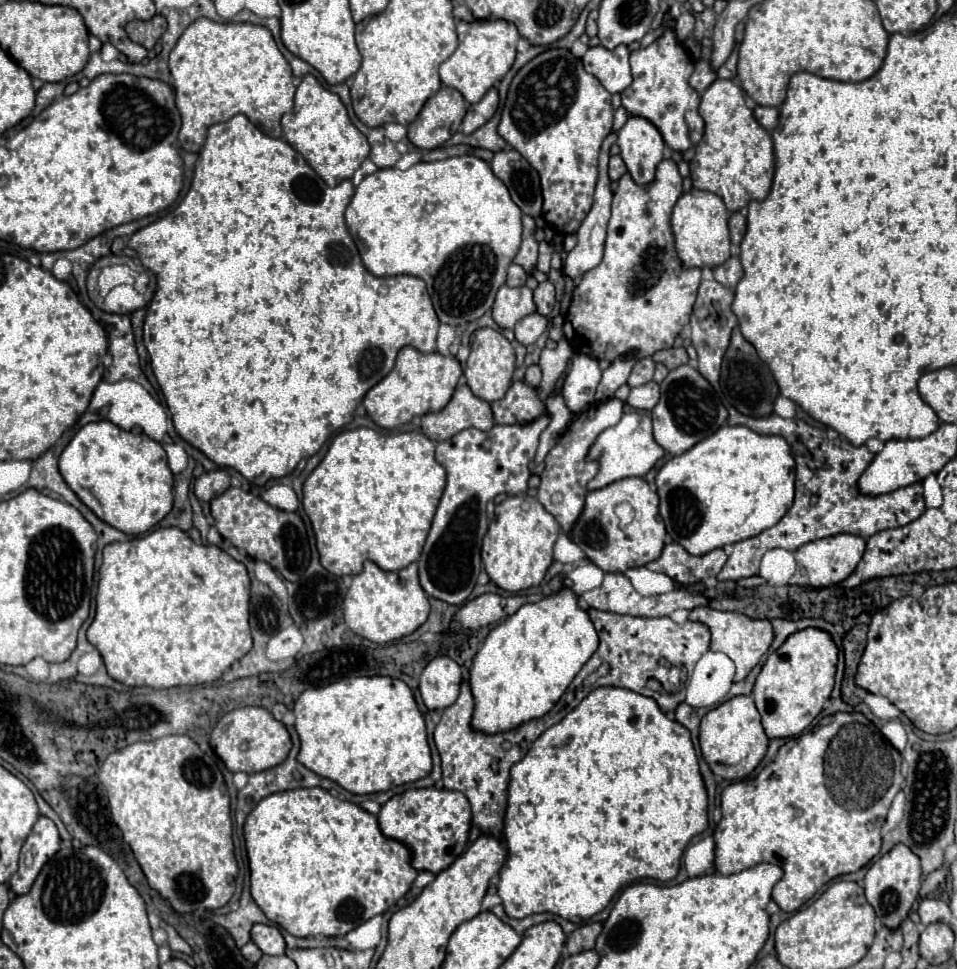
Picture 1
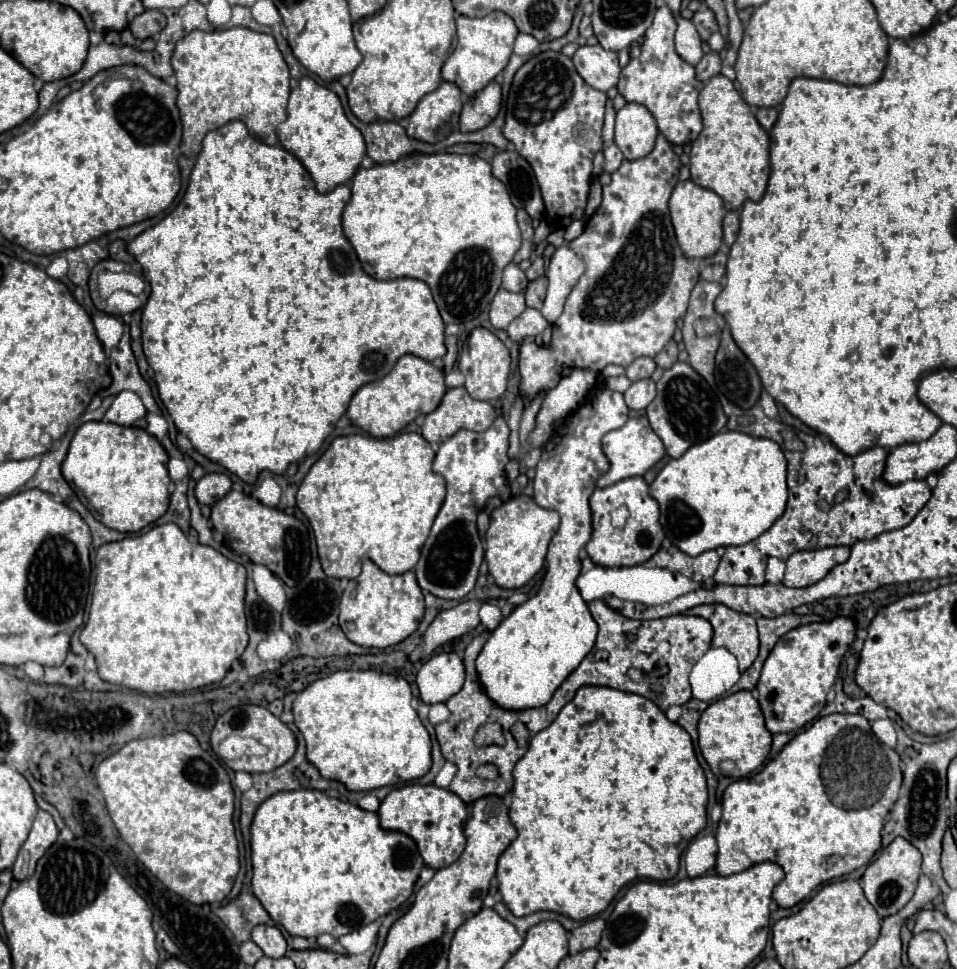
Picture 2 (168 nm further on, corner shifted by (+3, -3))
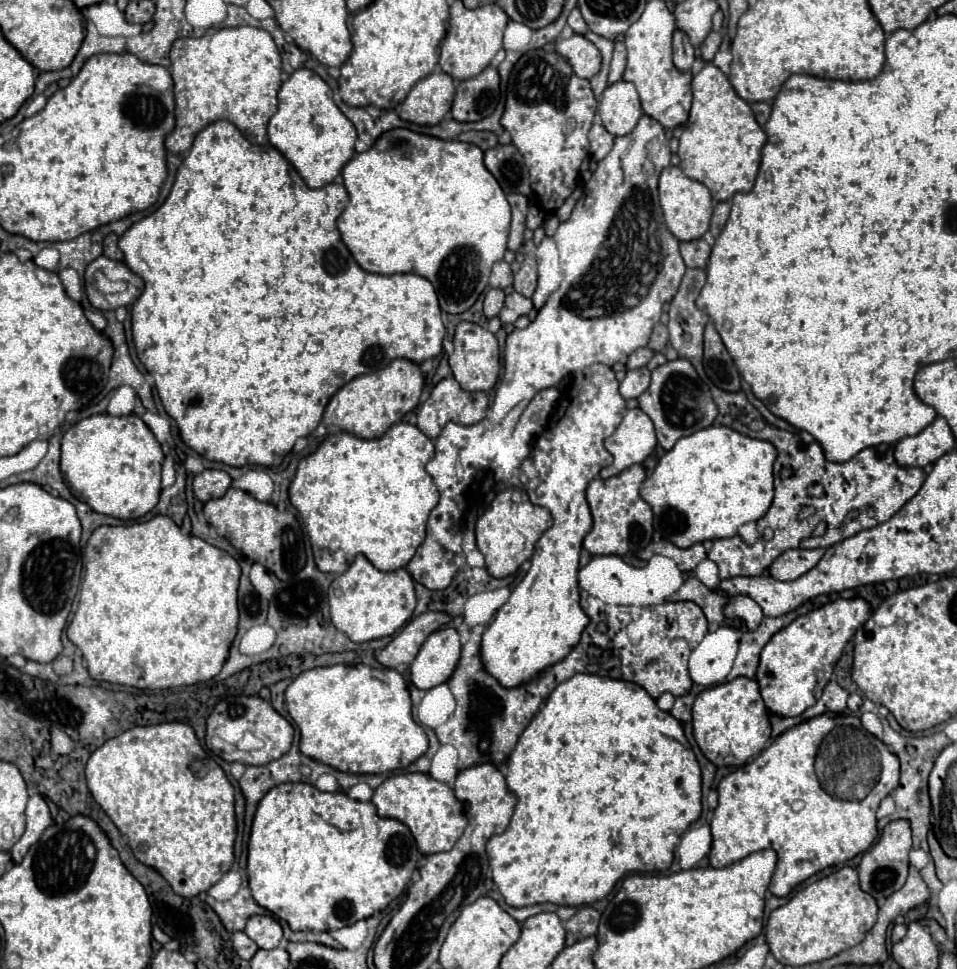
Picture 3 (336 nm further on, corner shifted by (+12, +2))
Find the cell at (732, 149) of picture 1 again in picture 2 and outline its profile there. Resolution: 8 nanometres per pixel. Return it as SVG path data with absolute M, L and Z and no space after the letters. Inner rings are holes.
M713 76L699 92L703 132L691 146L691 180L719 194L727 210L739 210L747 200L761 200L769 180L769 134L757 124L749 104L725 76Z

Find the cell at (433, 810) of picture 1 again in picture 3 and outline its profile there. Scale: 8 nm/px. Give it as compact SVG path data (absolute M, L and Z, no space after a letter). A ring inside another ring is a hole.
M398 773L388 777L374 791L372 803L376 805L380 817L398 819L408 825L420 853L424 855L450 851L468 825L466 803L456 799L454 791L446 783L432 779L428 773Z

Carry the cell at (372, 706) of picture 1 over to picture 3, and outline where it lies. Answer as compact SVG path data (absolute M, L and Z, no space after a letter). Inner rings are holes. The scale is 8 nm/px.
M330 665L302 671L286 689L286 709L300 729L300 751L348 773L390 773L406 769L428 749L428 735L412 719L412 701L402 675L368 665Z

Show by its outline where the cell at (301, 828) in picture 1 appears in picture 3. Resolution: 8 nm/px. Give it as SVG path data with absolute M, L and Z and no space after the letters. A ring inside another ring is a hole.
M282 783L282 785L272 787L264 795L264 799L260 801L260 805L256 809L248 841L248 881L250 881L251 895L256 899L256 903L260 907L272 911L276 917L284 919L292 931L332 931L332 929L344 927L346 923L352 925L360 919L368 919L372 913L386 909L409 886L412 873L418 863L418 857L420 857L420 853L416 849L416 841L414 841L410 829L404 823L400 823L398 819L378 817L376 805L372 801L366 801L366 803L356 801L340 791L338 793L322 793L314 785L308 785L308 783Z

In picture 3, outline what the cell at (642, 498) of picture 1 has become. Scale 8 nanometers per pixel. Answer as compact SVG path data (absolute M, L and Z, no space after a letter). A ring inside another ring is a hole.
M632 465L610 479L596 477L594 481L590 481L590 485L586 489L586 499L592 509L594 527L584 537L586 551L590 551L592 555L612 555L612 553L626 555L630 551L632 553L640 551L650 543L652 531L654 531L652 529L652 509L638 495L644 479L646 479L644 467Z

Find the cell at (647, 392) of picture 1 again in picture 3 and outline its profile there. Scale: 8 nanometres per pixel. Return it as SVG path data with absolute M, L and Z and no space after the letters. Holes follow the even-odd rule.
M646 367L626 371L624 381L620 383L620 395L624 399L640 397L640 393L644 393L648 389L648 385L650 385L650 371Z

